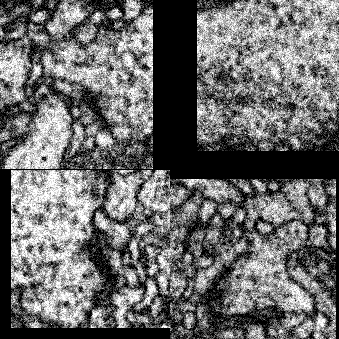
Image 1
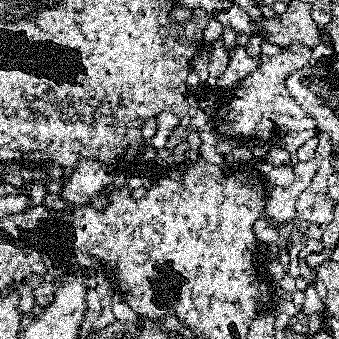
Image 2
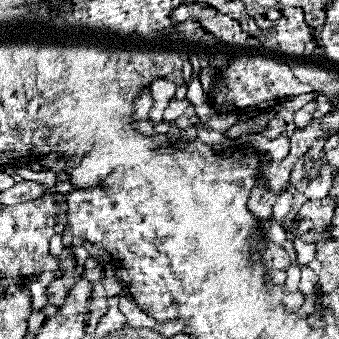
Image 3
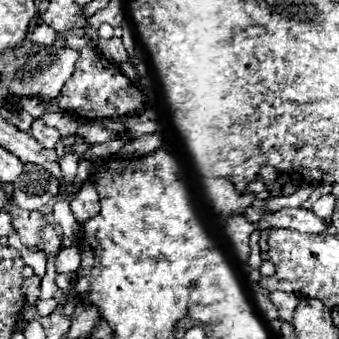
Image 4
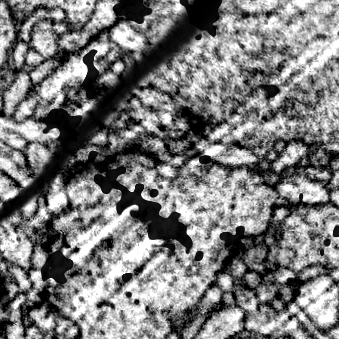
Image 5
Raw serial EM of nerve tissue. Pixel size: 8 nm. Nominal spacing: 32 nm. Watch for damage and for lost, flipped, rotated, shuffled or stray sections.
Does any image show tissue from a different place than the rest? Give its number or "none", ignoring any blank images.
none

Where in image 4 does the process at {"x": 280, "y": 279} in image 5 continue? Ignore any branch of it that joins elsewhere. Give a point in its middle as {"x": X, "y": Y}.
{"x": 286, "y": 305}

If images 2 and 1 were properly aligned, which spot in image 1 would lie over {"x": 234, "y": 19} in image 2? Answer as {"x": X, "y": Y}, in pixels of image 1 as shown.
{"x": 231, "y": 198}

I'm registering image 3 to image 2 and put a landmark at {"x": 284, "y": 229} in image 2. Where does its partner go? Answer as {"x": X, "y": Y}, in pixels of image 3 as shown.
{"x": 279, "y": 206}

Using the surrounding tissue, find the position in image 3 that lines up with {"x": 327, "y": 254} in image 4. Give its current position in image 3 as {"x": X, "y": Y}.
{"x": 0, "y": 227}

